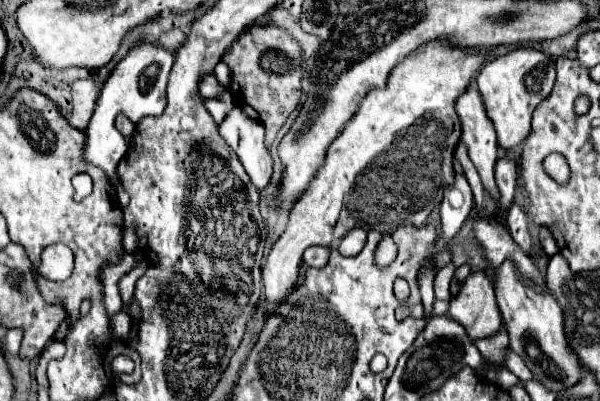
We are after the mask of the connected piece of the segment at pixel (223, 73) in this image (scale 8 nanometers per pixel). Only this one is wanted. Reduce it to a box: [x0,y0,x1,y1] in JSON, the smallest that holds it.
[214,60,230,89]

